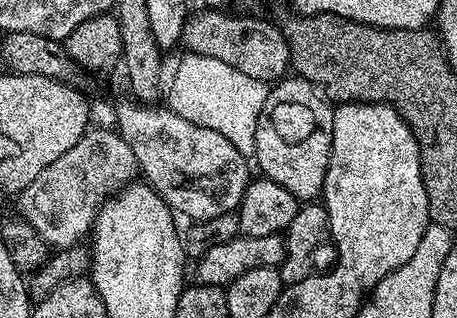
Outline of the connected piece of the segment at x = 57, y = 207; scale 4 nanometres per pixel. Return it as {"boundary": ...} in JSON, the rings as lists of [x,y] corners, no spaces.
{"boundary":[[[89,130],[74,149],[66,149],[54,165],[46,165],[25,191],[18,196],[19,218],[33,226],[49,248],[74,247],[89,234],[100,206],[117,193],[123,192],[137,178],[134,149],[115,130]]]}

